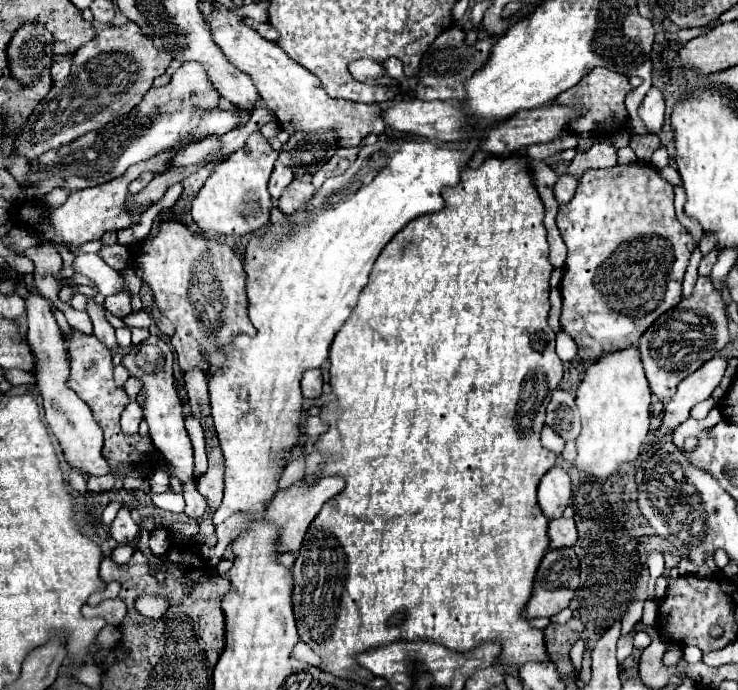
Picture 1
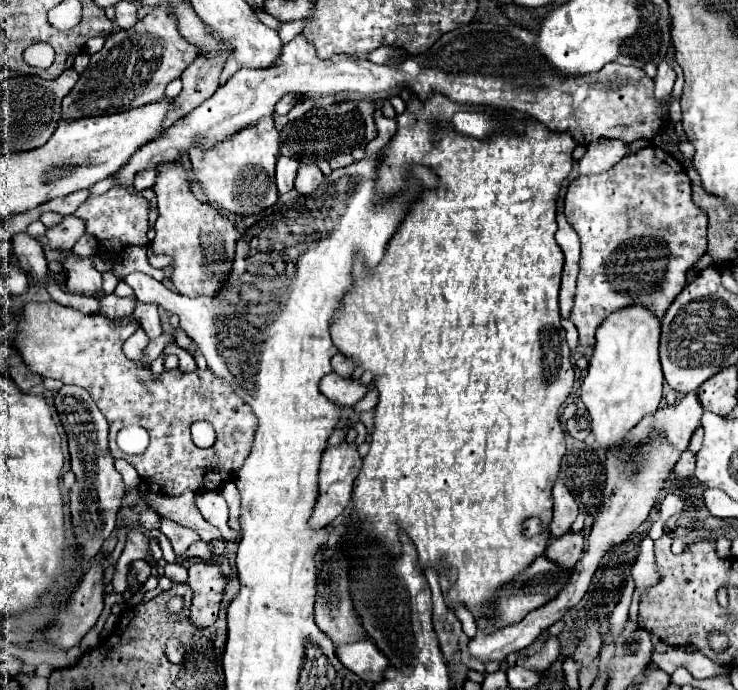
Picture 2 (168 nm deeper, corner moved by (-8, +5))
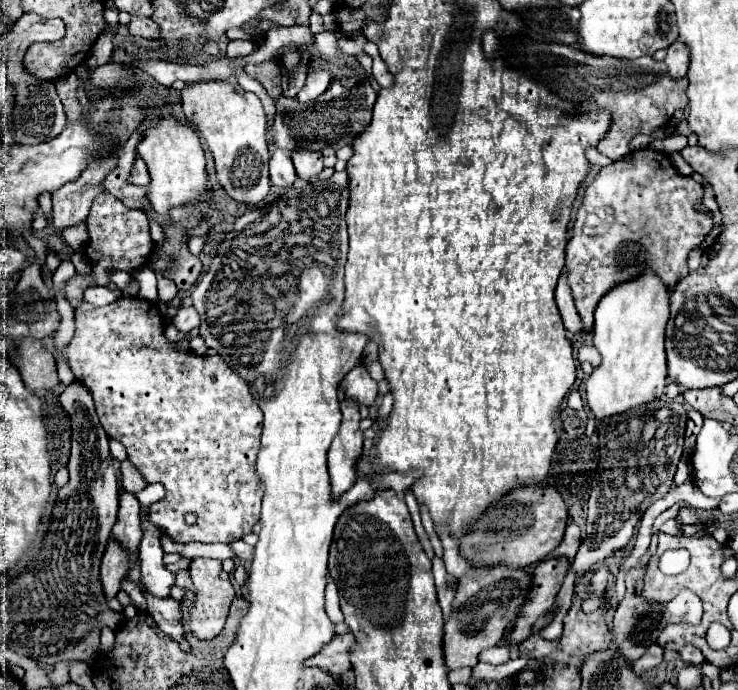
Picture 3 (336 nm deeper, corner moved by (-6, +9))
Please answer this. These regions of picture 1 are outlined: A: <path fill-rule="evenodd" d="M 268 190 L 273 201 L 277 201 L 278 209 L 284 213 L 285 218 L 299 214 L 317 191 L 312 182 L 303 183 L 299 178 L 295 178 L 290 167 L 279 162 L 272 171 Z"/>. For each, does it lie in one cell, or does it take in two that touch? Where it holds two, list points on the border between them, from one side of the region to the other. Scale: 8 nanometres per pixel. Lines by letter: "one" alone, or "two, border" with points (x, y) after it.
A: two, border (295, 178), (281, 192), (277, 201)

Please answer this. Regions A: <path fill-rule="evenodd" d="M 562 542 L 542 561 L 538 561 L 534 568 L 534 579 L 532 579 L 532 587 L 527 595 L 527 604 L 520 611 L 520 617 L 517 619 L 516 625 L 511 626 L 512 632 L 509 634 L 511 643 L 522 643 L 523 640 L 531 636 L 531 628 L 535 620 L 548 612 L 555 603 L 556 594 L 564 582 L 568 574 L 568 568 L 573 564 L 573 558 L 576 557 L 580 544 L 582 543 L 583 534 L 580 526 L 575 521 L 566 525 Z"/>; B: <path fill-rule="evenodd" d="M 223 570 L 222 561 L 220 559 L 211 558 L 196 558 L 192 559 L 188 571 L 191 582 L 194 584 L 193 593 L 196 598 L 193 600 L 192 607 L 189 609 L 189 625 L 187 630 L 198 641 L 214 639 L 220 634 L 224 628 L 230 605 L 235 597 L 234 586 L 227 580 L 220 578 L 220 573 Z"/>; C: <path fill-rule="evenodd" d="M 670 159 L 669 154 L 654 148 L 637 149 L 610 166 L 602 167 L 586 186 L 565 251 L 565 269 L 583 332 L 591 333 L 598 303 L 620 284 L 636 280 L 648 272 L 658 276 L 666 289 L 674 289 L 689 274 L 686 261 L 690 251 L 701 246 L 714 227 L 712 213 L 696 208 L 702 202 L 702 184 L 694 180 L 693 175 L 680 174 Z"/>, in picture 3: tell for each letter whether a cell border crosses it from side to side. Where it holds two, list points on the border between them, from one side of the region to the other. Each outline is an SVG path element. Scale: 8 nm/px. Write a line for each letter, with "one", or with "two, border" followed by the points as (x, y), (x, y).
A: two, border (542, 560), (560, 555), (565, 555), (572, 560)
B: one
C: one

